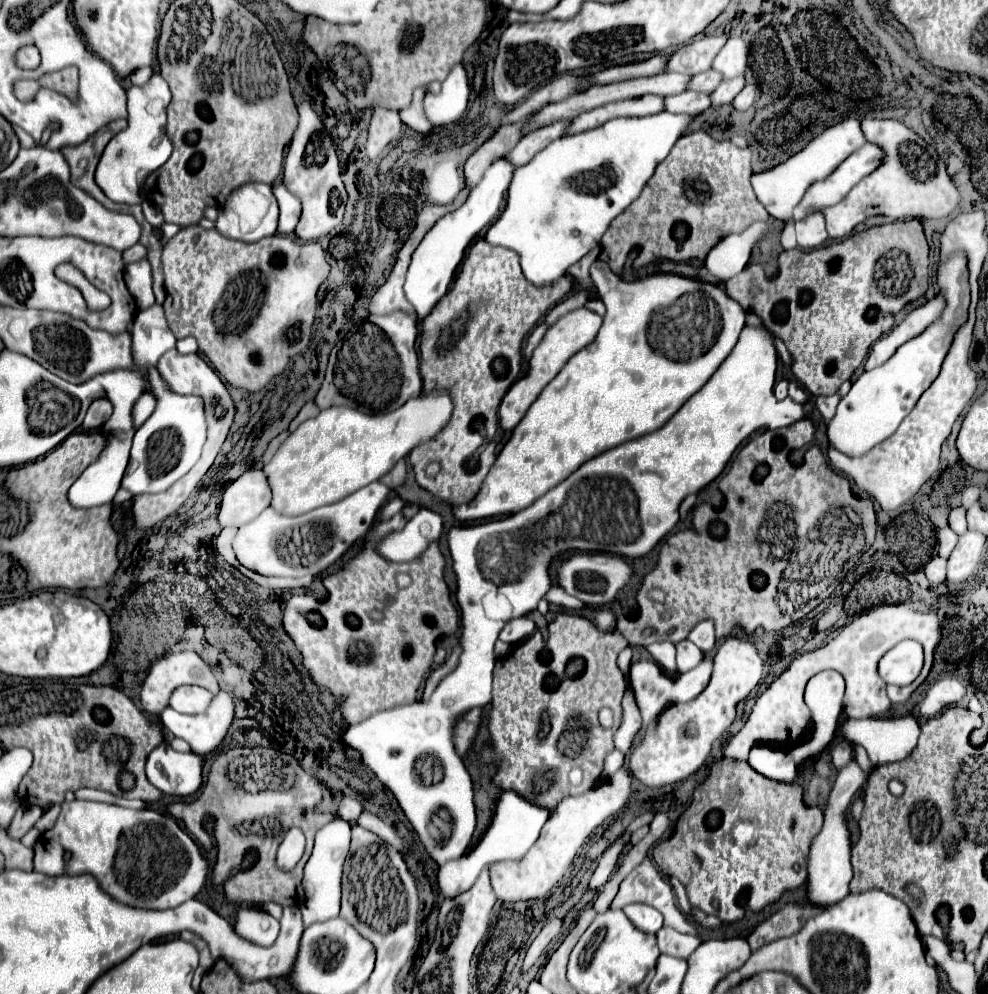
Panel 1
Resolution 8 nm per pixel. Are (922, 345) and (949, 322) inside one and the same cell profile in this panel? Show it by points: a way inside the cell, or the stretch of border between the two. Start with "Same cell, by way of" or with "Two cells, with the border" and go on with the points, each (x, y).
Same cell, by way of (936, 335)

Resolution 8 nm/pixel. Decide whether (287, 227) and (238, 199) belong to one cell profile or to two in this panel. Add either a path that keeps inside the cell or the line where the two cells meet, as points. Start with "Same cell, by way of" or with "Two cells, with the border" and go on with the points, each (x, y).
Two cells, with the border (272, 185), (272, 191), (275, 195), (275, 198), (277, 199), (279, 207), (278, 228), (276, 233)

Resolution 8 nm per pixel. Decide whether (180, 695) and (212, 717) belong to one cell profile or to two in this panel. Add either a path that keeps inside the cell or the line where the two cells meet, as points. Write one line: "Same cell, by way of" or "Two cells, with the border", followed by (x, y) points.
Two cells, with the border (168, 707), (181, 714), (202, 714), (211, 703), (211, 700), (213, 700), (214, 695)

